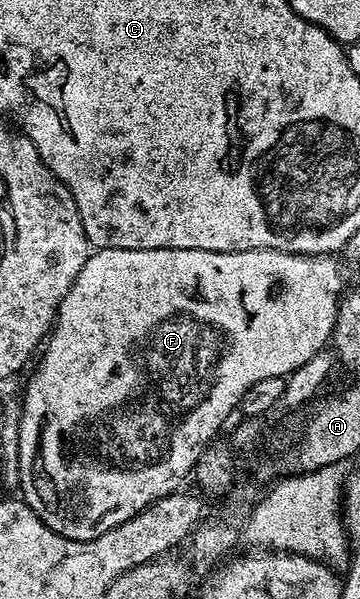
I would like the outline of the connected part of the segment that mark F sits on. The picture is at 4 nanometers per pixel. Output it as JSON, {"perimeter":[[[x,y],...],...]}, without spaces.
{"perimeter":[[[156,248],[155,250],[99,250],[95,249],[89,260],[84,264],[84,268],[80,268],[80,276],[76,276],[76,280],[72,284],[72,288],[68,292],[68,296],[64,296],[64,300],[58,306],[58,313],[54,319],[54,325],[44,342],[44,349],[41,351],[40,357],[37,359],[38,367],[34,370],[34,375],[30,378],[30,383],[26,386],[26,395],[22,398],[22,415],[18,418],[18,443],[16,449],[18,452],[18,472],[17,477],[20,479],[20,494],[27,506],[32,508],[32,512],[36,512],[36,516],[40,516],[40,520],[44,524],[48,524],[48,528],[52,528],[52,532],[56,532],[65,538],[72,540],[80,540],[87,542],[96,536],[104,536],[104,532],[108,532],[112,528],[116,528],[120,524],[124,524],[124,520],[128,520],[132,516],[136,516],[146,507],[151,506],[158,498],[162,498],[166,494],[173,494],[179,489],[178,486],[182,481],[191,477],[192,471],[201,453],[211,441],[219,437],[218,429],[226,422],[226,417],[233,410],[237,411],[242,404],[242,397],[248,388],[252,388],[252,384],[256,384],[260,380],[264,380],[267,376],[280,376],[285,378],[291,374],[296,368],[300,368],[300,364],[304,364],[308,360],[312,360],[312,356],[316,356],[316,352],[327,349],[328,343],[331,341],[334,325],[336,324],[336,316],[338,315],[338,303],[344,294],[344,285],[342,286],[342,270],[338,267],[337,257],[334,256],[315,256],[312,254],[289,254],[288,252],[276,252],[275,250],[245,250],[244,252],[212,252],[211,250],[165,250],[164,248]]]}

